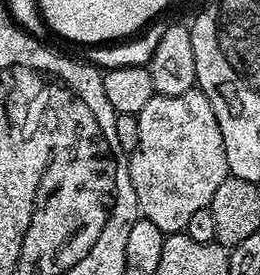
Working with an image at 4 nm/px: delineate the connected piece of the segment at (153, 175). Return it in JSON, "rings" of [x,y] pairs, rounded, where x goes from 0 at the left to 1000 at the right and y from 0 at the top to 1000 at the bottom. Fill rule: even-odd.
{"rings":[[[754,320],[700,349],[604,342],[585,356],[531,422],[531,538],[515,538],[496,571],[492,622],[515,669],[523,735],[538,745],[538,778],[577,800],[577,815],[608,815],[638,858],[719,840],[731,785],[812,753],[823,698],[838,698],[838,669],[885,640],[869,596],[869,538],[854,524],[854,465],[838,465],[808,364],[792,364],[792,349]]]}

